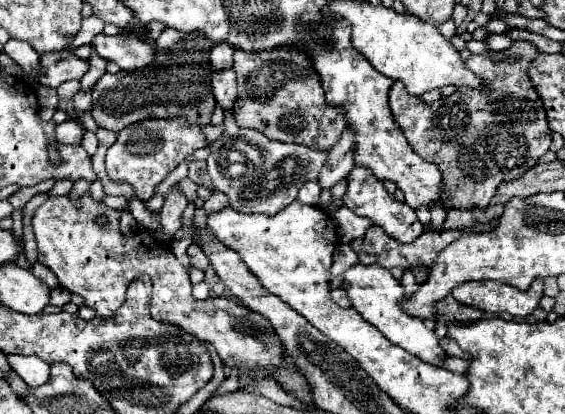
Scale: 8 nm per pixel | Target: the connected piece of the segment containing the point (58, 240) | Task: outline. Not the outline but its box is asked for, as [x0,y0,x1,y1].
[33,195,285,371]

